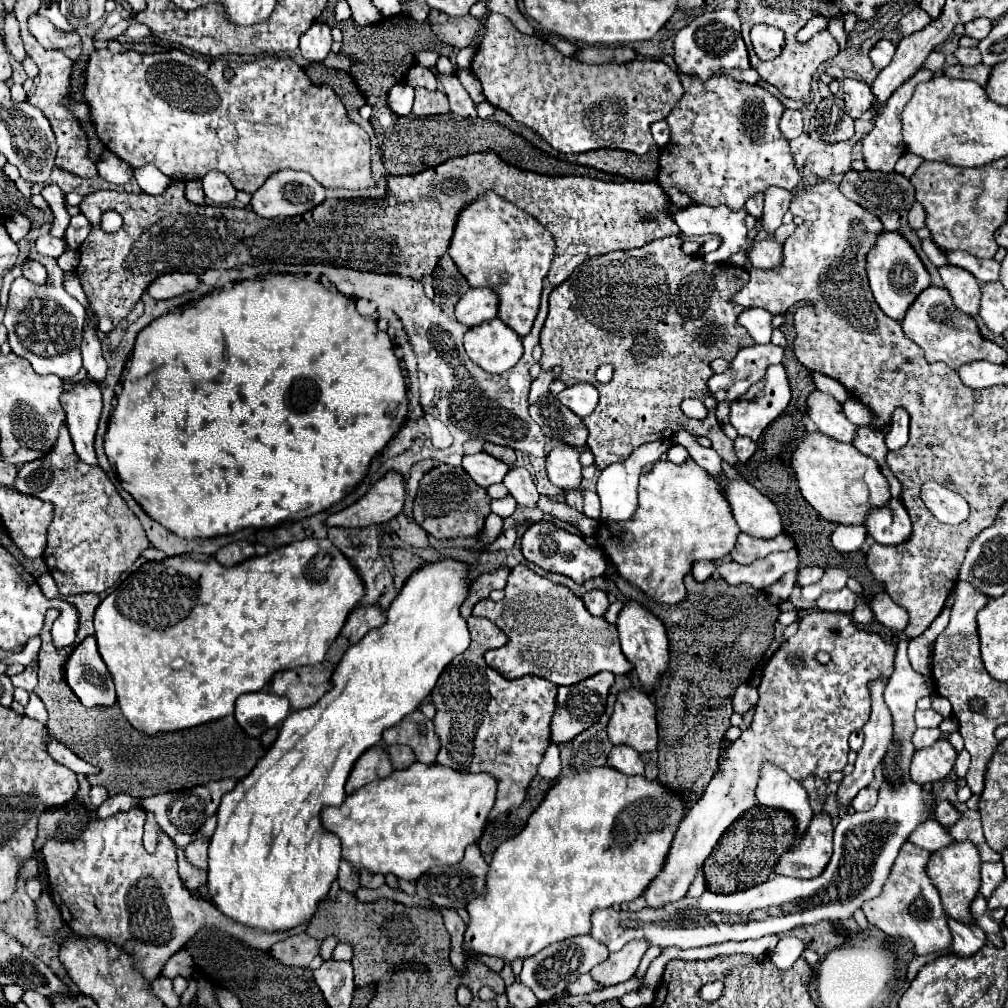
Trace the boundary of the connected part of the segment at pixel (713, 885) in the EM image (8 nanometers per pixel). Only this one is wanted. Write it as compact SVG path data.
M757 806L745 812L729 832L721 838L721 844L713 848L709 860L705 860L703 872L707 890L715 894L733 894L745 888L763 884L775 874L777 860L791 848L793 844L793 818L787 812Z

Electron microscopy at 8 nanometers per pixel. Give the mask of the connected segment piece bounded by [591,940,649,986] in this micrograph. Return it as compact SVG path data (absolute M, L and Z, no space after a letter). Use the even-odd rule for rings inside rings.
M631 940L619 952L609 954L609 958L593 968L593 978L605 986L613 986L633 978L645 950L649 948L647 940Z

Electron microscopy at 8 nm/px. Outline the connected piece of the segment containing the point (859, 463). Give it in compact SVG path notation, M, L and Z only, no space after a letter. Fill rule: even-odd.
M805 432L791 456L791 470L803 498L829 522L863 524L871 508L887 504L889 484L877 462L861 454L853 444L837 442L821 432Z

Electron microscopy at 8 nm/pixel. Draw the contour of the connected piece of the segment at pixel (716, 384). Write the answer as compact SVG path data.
M753 344L749 348L743 348L735 356L727 372L713 374L709 378L707 390L715 396L717 404L733 404L739 400L739 396L743 396L749 390L749 386L753 386L765 376L771 364L781 364L781 360L783 348L775 344Z

